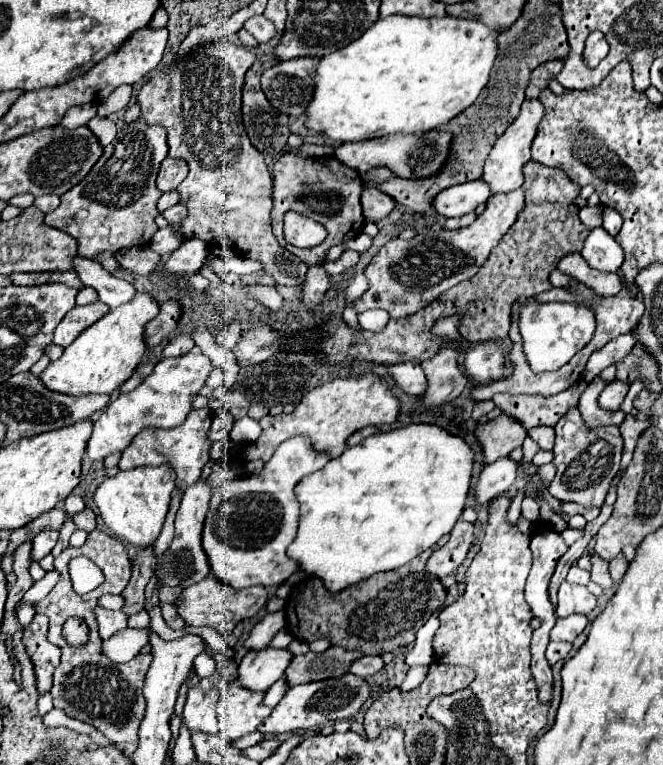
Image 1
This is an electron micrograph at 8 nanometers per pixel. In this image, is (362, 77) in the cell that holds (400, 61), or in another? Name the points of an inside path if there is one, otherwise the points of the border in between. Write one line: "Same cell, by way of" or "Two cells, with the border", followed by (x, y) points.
Same cell, by way of (372, 72)

